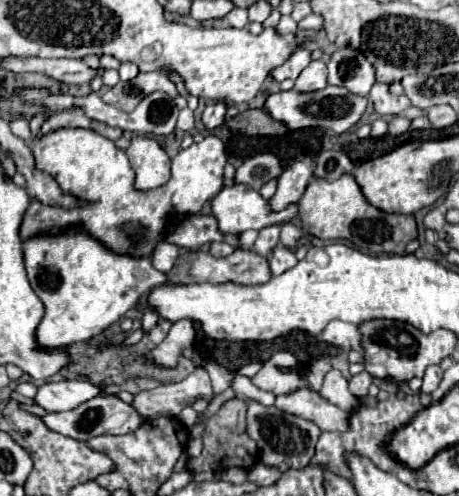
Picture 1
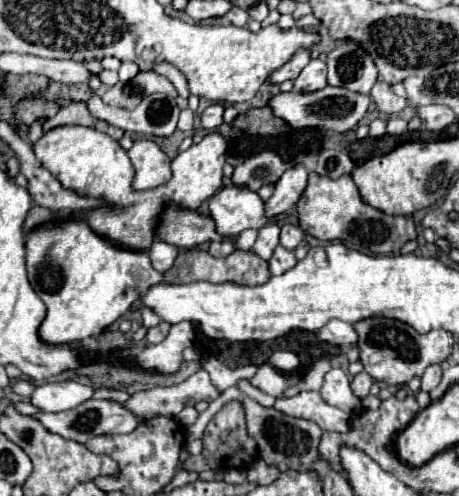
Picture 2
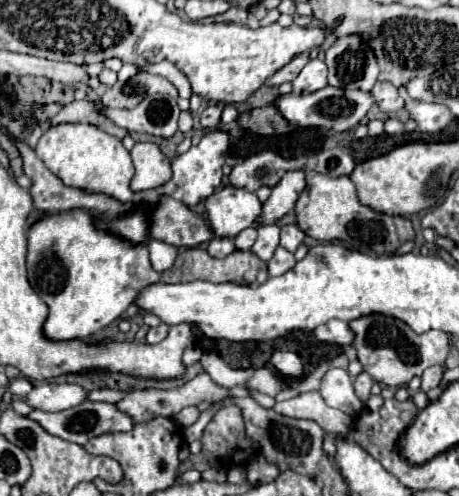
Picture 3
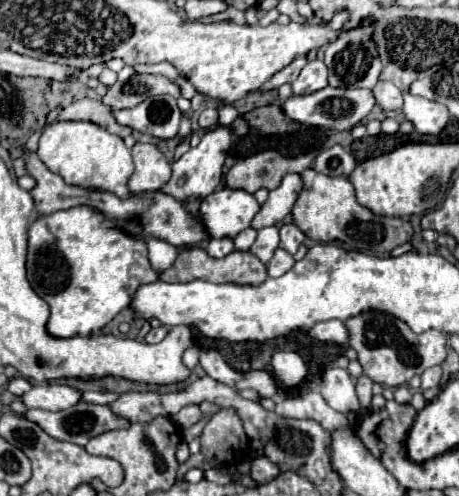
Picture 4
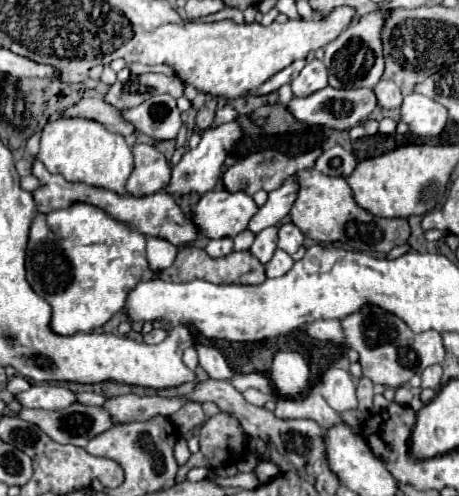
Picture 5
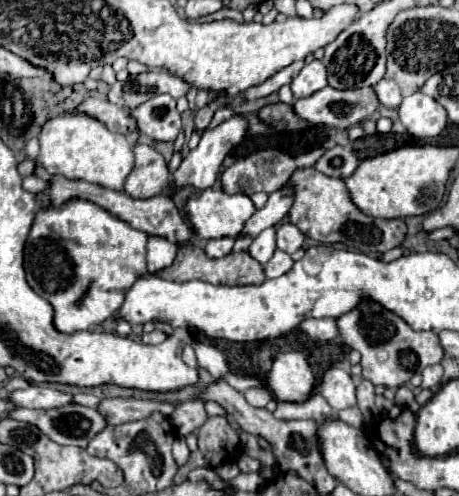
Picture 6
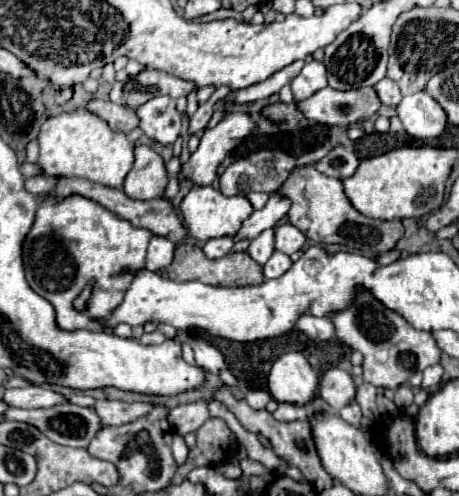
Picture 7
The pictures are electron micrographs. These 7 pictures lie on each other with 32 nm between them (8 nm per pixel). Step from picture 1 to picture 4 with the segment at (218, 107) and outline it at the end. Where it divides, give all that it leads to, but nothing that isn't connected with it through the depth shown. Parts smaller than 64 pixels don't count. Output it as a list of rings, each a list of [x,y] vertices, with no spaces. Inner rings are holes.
[[[214,106],[202,110],[198,116],[200,128],[212,128],[212,126],[216,126],[216,120],[218,120],[218,108],[214,108]]]

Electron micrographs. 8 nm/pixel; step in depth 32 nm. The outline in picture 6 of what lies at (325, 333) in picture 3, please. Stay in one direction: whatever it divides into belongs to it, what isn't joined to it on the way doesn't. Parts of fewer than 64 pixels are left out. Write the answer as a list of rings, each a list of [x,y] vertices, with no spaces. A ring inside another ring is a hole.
[[[308,318],[308,320],[300,322],[300,328],[312,340],[340,340],[336,320],[332,320],[332,318]]]

